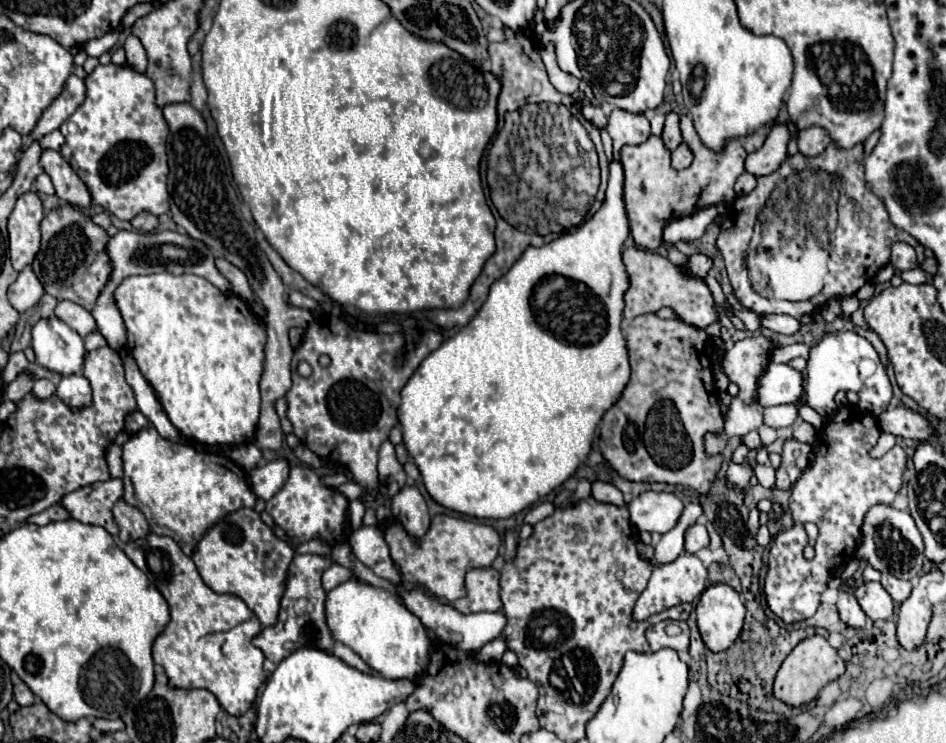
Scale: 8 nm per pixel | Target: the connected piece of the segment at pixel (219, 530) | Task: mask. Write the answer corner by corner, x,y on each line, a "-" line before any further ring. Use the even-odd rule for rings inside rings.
244,507
210,529
198,543
192,559
210,589
214,589
216,593
240,597
256,613
264,627
270,627
278,621
280,599
284,595
294,549
286,541
278,539
274,531
266,523
262,523
260,515
254,509

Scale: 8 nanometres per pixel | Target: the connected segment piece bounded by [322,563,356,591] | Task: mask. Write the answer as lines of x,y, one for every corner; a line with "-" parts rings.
334,563
334,565
324,573
322,585
324,585
326,591
332,591
336,585
340,585
340,583
344,583
344,581
348,581
348,579
356,579
356,575
354,575
350,569

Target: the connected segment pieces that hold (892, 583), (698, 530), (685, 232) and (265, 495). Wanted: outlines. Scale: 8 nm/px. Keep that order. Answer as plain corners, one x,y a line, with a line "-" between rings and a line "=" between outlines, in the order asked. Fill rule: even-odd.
888,575
888,583
884,585
884,589
890,593
890,597
892,597
896,603
902,603
902,601
910,595
910,591
912,591
912,583
=
692,523
684,533
684,549
688,553
696,553
696,551
708,547
708,541
710,541
710,537
702,523
=
714,205
714,207
704,207
688,217
676,219
664,227
664,245
676,245
678,241
696,241
704,235
706,227
716,219
716,215
724,213
724,205
=
278,459
278,461
270,461
266,465
260,465
260,467
254,467
250,473
248,473
248,481
250,481
250,487
252,491
256,493
256,497
268,501
272,499
280,487
284,485
284,481
288,479
288,461
284,459

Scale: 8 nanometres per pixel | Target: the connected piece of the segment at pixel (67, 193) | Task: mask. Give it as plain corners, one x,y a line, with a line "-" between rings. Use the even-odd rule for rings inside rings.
52,149
42,151
40,167
50,175
56,195
60,199
64,199
76,207
90,205
90,193
88,193
86,185
76,177
76,173
68,165
68,161
64,161
64,157
60,157
58,151
52,151

